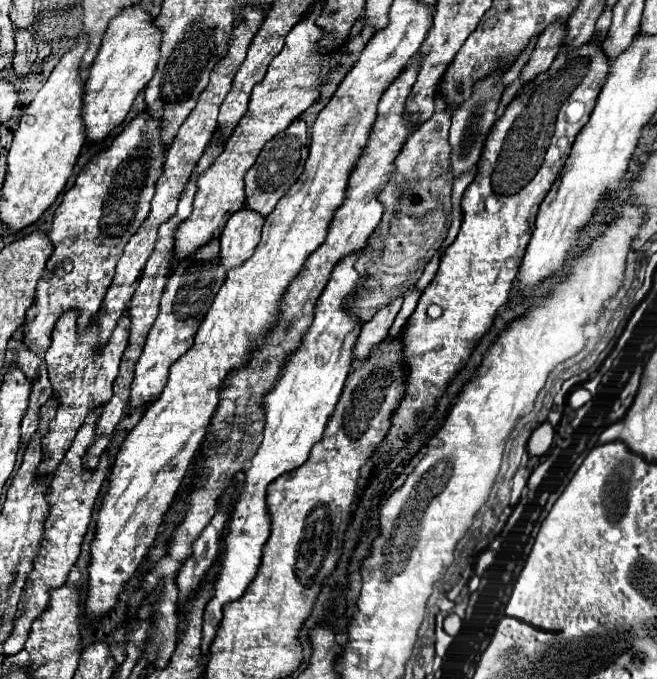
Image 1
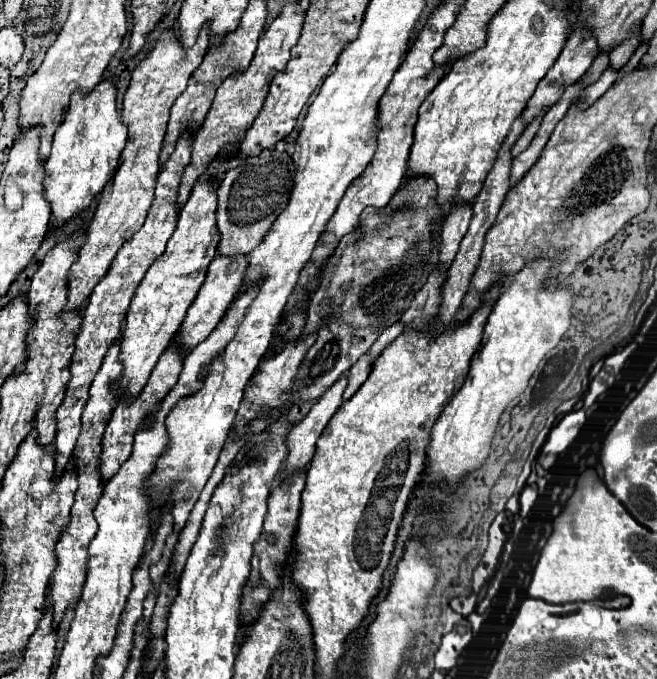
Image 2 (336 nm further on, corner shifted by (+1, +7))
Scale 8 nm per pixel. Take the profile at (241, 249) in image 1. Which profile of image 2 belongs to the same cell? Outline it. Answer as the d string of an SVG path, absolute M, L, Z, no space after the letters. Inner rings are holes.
M215 254L215 258L209 264L207 278L205 278L205 282L203 282L197 298L189 306L187 316L185 316L185 320L183 320L183 324L181 324L179 332L177 332L177 338L181 340L183 354L187 354L195 344L203 342L213 332L213 328L219 324L219 320L223 318L225 310L231 306L231 302L239 294L239 288L243 286L243 278L245 278L247 266L249 266L247 254L235 254L235 256Z

